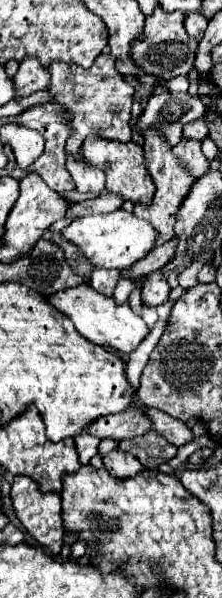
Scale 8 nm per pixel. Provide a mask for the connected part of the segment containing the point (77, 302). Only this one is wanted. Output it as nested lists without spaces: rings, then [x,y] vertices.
[[[81,285],[81,287],[71,287],[65,291],[59,291],[57,295],[49,295],[47,303],[51,303],[57,311],[61,311],[65,317],[69,317],[75,325],[75,329],[95,345],[111,345],[119,349],[121,353],[131,353],[149,333],[147,325],[139,315],[135,315],[129,307],[129,303],[117,305],[115,299],[105,297],[97,293],[91,285]]]

